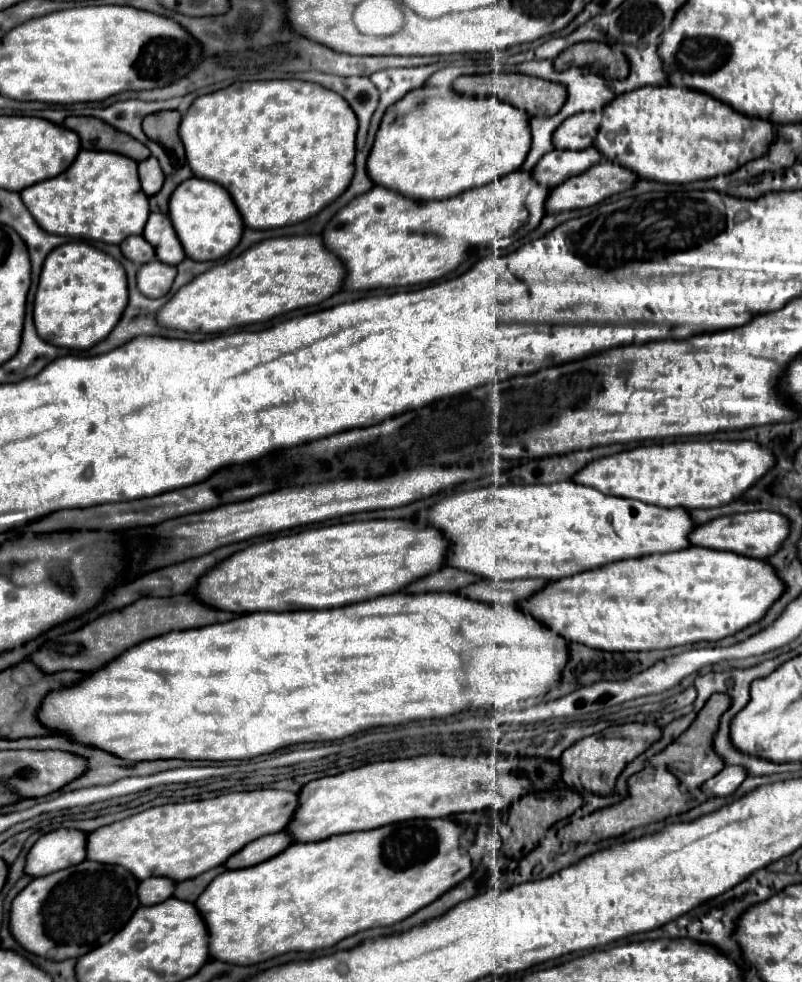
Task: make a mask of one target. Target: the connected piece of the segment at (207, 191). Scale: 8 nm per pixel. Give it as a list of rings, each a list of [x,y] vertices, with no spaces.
[[[189,178],[181,182],[169,200],[169,218],[173,222],[175,234],[185,250],[185,254],[197,262],[219,260],[229,254],[241,240],[243,222],[241,214],[227,194],[227,190],[211,180]]]

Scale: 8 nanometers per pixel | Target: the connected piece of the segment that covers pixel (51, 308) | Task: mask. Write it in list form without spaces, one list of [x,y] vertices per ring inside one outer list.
[[[67,242],[45,258],[39,276],[33,308],[37,334],[53,346],[87,350],[113,330],[121,318],[121,310],[125,310],[125,302],[127,278],[123,266],[85,242]]]

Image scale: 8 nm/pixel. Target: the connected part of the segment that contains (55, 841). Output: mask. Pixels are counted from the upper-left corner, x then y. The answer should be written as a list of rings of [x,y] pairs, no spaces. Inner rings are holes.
[[[55,830],[41,836],[27,854],[25,874],[31,878],[53,874],[85,860],[85,834],[79,830]]]

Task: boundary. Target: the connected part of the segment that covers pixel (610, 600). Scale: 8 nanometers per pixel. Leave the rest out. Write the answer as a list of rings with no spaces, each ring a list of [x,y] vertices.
[[[691,546],[669,554],[651,554],[649,558],[613,562],[613,566],[601,566],[601,570],[587,570],[585,574],[575,574],[573,578],[549,582],[545,590],[533,594],[533,598],[521,602],[519,606],[553,632],[571,638],[571,642],[607,652],[641,652],[667,650],[701,640],[715,642],[733,636],[759,622],[783,592],[785,582],[777,578],[777,570],[773,570],[769,562],[743,554]]]

